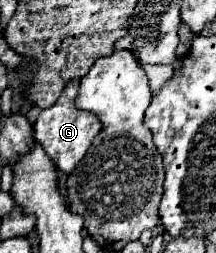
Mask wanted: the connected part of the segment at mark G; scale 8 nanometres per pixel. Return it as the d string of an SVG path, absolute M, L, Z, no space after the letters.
M71 81L61 97L57 99L57 103L45 111L41 111L41 115L37 117L35 125L33 125L33 137L37 143L41 143L41 147L45 149L47 157L53 161L53 165L63 171L63 173L71 173L77 163L85 157L91 141L95 139L95 135L101 131L101 121L89 113L89 111L79 111L75 107L75 97L77 97L77 91L79 91L79 81Z

